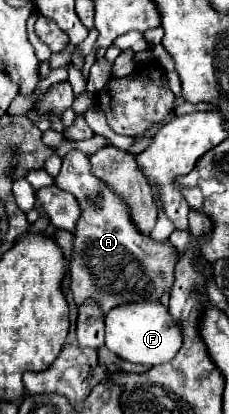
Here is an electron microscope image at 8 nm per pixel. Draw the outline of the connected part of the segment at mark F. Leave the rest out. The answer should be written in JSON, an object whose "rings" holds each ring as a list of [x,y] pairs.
{"rings":[[[159,301],[119,305],[105,317],[105,347],[125,361],[141,365],[161,365],[171,361],[183,343],[183,323],[177,323]]]}

